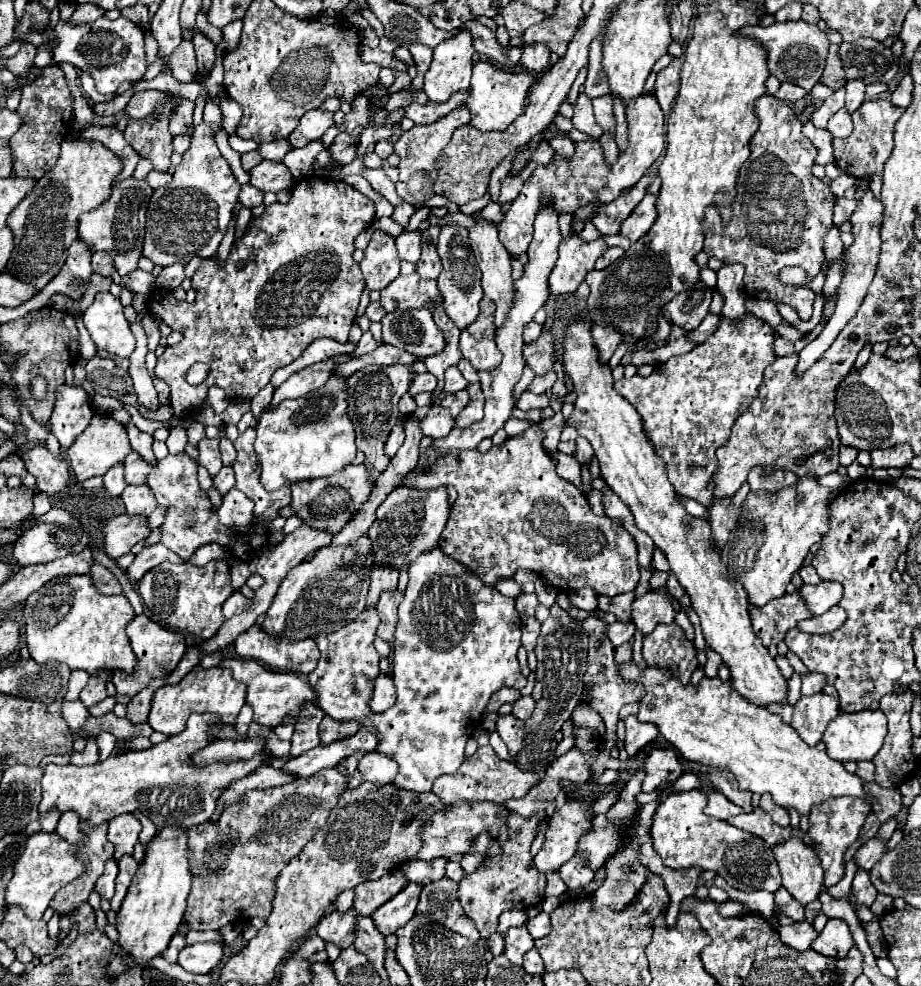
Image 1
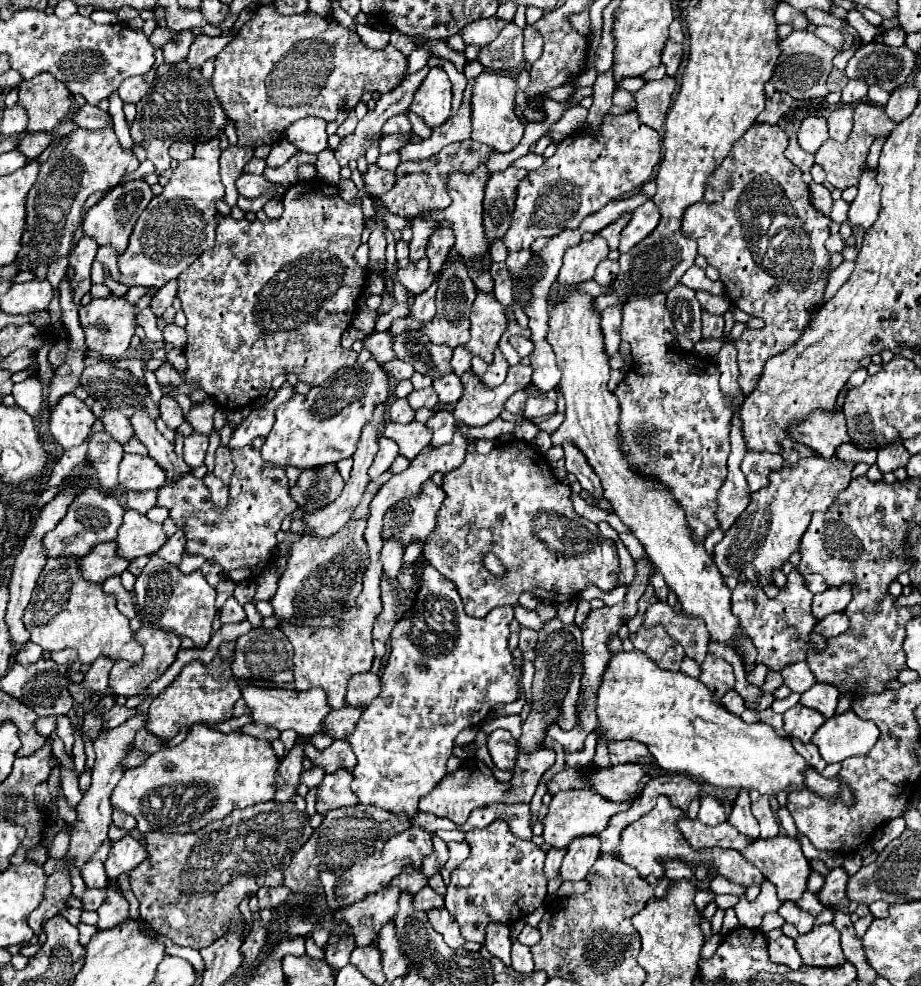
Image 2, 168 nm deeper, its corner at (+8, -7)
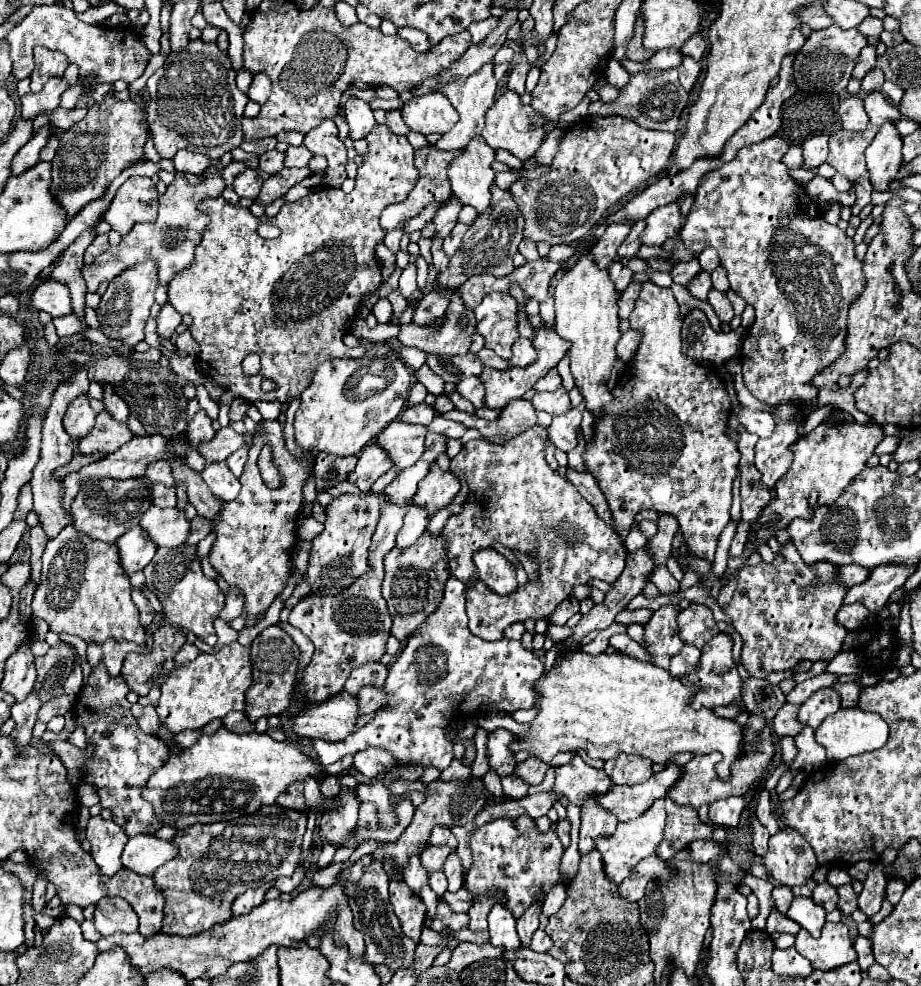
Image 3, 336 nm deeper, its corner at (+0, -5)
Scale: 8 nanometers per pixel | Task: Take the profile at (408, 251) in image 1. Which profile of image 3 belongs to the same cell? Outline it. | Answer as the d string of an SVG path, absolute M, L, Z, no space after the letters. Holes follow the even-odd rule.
M452 197L444 207L440 207L440 209L436 211L436 215L434 215L434 219L432 219L432 223L434 223L434 227L436 227L436 237L444 239L444 237L454 229L456 221L458 221L460 209L462 209L460 201Z

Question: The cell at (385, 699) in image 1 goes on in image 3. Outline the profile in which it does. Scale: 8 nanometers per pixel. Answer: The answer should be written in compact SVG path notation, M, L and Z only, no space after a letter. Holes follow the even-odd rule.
M368 663L368 665L356 667L356 669L350 673L344 691L348 691L350 695L358 695L358 691L360 691L364 685L382 687L386 675L388 675L388 669L386 669L382 663Z

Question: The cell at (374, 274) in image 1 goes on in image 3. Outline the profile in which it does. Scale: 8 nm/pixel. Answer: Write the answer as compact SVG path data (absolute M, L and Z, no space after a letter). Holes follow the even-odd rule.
M432 145L424 147L424 149L418 149L414 153L414 167L418 169L420 173L420 179L416 183L416 187L410 191L408 199L402 201L402 203L394 203L394 205L388 205L382 215L380 215L380 225L386 233L394 231L400 223L406 223L408 219L420 215L424 211L426 205L430 203L446 203L450 197L452 197L452 189L450 189L450 179L446 175L446 167L452 159L456 159L456 155L462 155L462 151L438 151L434 149Z

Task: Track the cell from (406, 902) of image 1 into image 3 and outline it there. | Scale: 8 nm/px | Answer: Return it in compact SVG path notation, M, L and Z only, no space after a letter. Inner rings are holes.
M462 887L458 889L456 893L450 893L446 891L442 897L440 897L454 913L466 913L470 909L470 903L472 903L472 895Z

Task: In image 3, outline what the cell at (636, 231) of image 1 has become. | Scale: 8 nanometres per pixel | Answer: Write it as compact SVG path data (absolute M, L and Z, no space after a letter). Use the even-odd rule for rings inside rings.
M676 203L654 209L646 217L646 229L642 231L642 245L660 245L668 237L672 237L684 225L684 217L680 217L680 209Z

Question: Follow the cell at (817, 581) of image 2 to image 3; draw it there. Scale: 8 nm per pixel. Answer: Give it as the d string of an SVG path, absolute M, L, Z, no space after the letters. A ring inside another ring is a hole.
M842 565L842 567L838 567L838 583L842 583L844 587L858 585L866 577L868 577L868 569L864 569L860 565Z

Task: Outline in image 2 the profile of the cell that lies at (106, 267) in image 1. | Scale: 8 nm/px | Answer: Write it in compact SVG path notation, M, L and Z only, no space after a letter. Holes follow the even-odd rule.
M102 245L102 247L98 249L96 259L98 259L100 263L104 263L104 265L116 265L118 253L116 253L116 249L114 249L112 245Z

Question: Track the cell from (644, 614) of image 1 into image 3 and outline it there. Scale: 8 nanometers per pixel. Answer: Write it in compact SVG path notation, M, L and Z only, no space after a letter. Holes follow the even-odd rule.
M692 603L690 607L682 609L676 621L680 627L680 639L698 649L702 649L704 643L708 643L714 635L720 633L712 611L700 603Z

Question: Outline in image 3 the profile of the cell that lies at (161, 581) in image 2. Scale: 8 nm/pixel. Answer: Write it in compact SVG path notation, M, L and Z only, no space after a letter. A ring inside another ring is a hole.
M180 545L174 549L160 547L154 559L144 567L148 589L160 599L164 609L164 621L176 629L192 631L198 639L206 641L210 647L216 645L214 621L224 607L224 593L216 585L216 581L206 579L200 561L196 559L196 547Z

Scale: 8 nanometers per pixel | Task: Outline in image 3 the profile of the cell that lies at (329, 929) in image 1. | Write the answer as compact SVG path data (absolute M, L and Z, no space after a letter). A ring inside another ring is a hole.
M470 777L468 781L450 781L450 783L434 781L428 785L428 793L430 793L428 799L416 807L414 819L406 827L406 831L400 835L400 839L396 843L388 843L388 845L374 851L374 857L380 861L396 859L396 863L400 863L400 875L392 875L390 881L404 881L404 865L408 863L408 859L412 855L418 855L422 851L424 843L428 841L428 837L432 833L432 827L436 827L436 825L442 825L442 827L464 825L476 817L476 813L482 809L484 801L486 801L484 781L480 777Z

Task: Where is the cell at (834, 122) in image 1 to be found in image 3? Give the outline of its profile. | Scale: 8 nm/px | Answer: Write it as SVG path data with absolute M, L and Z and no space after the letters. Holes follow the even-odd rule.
M858 95L848 97L840 105L838 117L842 121L842 129L848 129L848 131L864 131L864 127L868 125L868 115L866 115L862 99Z

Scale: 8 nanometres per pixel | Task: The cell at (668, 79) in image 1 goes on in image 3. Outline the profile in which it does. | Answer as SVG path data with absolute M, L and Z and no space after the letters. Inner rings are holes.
M646 71L646 73L634 73L630 77L630 83L622 89L618 99L614 103L590 103L588 115L592 117L608 117L608 115L620 115L626 119L636 121L640 127L656 129L656 131L668 131L674 133L678 129L678 119L688 103L688 91L680 87L678 83L678 71Z

